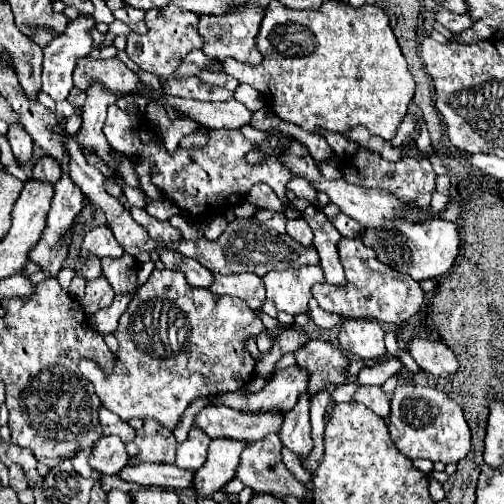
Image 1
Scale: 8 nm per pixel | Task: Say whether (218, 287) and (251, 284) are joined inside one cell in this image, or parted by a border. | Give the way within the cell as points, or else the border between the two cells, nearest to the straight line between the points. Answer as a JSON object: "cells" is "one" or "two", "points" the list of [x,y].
{"cells":"one","points":[[222,290],[229,284]]}

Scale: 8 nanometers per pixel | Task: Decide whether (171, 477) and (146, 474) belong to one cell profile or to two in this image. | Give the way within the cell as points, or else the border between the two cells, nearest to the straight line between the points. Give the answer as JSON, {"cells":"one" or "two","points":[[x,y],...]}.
{"cells":"one","points":[[170,473]]}

